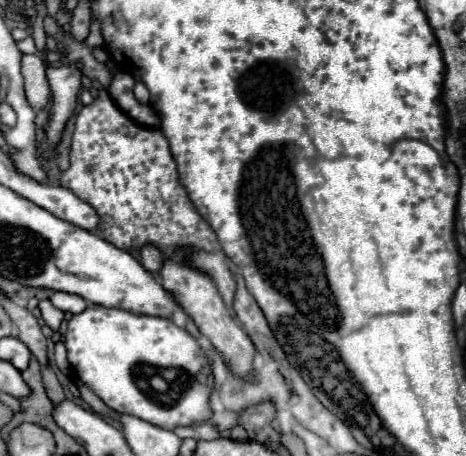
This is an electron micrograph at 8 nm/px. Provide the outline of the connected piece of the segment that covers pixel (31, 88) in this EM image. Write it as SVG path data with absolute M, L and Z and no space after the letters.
M23 55L21 71L25 77L25 95L29 105L39 111L49 103L49 85L45 79L45 63L39 55Z

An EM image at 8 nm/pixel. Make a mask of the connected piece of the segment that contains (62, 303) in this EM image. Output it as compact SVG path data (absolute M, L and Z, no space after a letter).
M57 291L51 295L51 303L61 309L61 311L69 311L69 313L83 313L87 307L87 301L81 299L79 295L71 295L71 293L63 293Z

